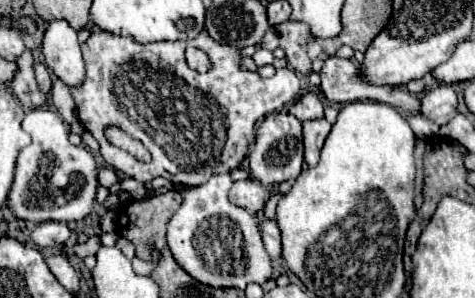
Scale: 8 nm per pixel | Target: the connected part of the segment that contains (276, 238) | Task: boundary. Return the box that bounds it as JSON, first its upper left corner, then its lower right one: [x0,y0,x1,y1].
[261,219,281,259]

